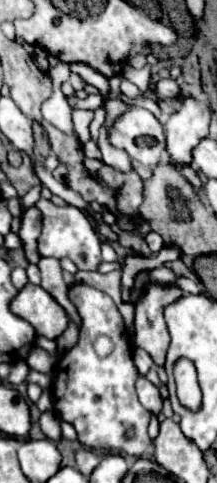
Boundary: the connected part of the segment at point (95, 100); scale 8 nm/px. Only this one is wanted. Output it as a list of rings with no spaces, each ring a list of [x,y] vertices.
[[[100,93],[91,94],[86,99],[69,97],[69,103],[73,109],[93,109],[96,110],[103,105],[103,96]]]

